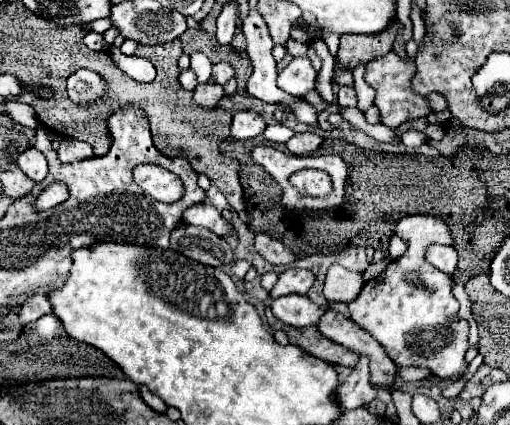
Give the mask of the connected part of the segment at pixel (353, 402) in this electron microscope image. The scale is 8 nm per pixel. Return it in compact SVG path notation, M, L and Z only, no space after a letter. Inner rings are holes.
M367 355L359 357L359 363L353 367L353 373L335 389L335 401L343 409L357 409L357 407L367 407L377 395L375 387L369 383L369 363Z

